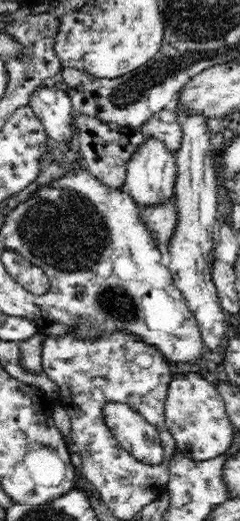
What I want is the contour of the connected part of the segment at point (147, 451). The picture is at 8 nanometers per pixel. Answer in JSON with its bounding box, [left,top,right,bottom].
[103,403,165,465]

